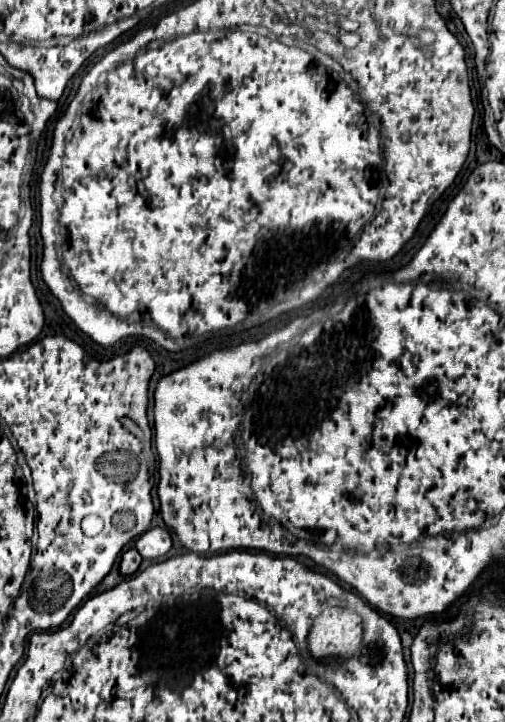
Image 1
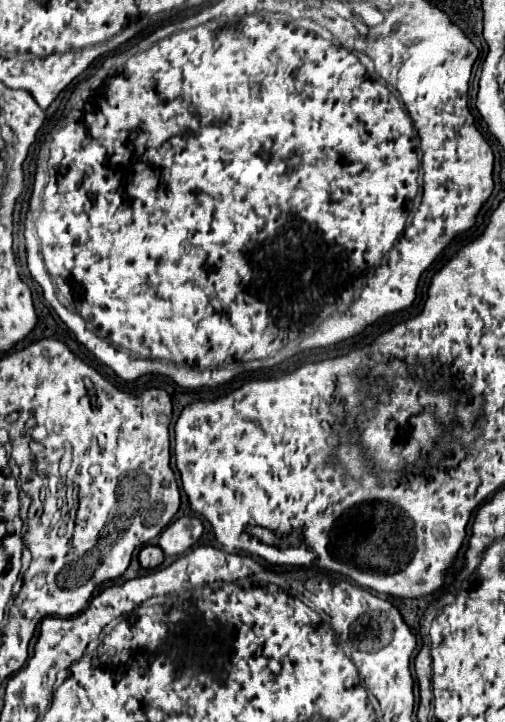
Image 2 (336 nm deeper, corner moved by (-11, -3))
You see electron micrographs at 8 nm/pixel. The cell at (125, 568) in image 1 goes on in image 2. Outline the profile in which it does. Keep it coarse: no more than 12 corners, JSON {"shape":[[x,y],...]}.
{"shape":[[148,544],[140,550],[140,566],[156,568],[162,564],[160,546]]}

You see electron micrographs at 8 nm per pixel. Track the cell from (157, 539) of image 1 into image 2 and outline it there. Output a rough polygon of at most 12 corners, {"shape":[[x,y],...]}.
{"shape":[[196,516],[174,520],[160,536],[166,556],[180,556],[202,536]]}

